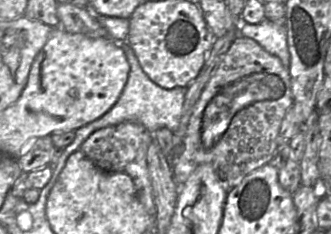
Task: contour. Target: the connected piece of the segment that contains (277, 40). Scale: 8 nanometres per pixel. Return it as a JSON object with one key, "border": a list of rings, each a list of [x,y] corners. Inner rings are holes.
{"border":[[[267,18],[258,24],[238,20],[237,35],[255,40],[268,53],[277,56],[285,67],[290,66],[287,30],[284,23],[272,22]]]}

